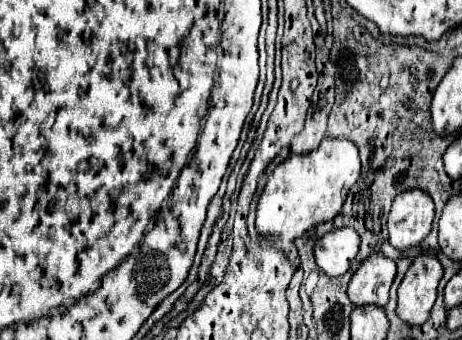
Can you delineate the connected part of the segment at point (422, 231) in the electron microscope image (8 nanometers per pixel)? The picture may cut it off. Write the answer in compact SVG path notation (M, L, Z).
M407 190L393 200L389 214L389 242L397 250L419 246L431 232L435 216L433 200L421 190Z

